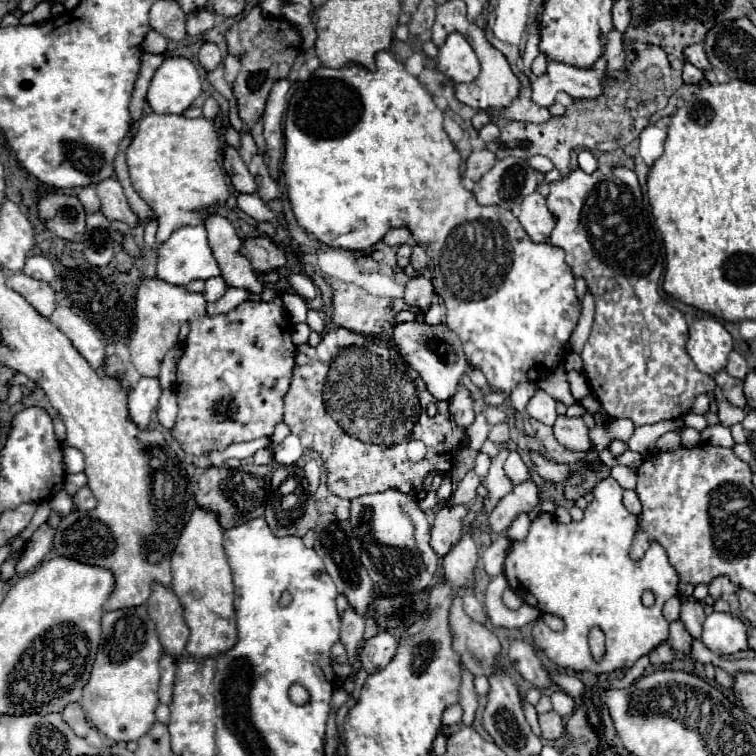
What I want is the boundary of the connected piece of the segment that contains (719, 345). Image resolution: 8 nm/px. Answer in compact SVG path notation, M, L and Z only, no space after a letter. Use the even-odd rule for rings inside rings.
M697 318L689 328L687 352L697 368L709 376L725 370L733 338L715 318Z

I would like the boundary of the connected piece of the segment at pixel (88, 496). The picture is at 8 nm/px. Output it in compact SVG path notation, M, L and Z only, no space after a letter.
M81 486L81 488L79 488L79 492L73 496L73 502L75 502L77 510L81 510L81 512L93 510L93 508L95 508L95 504L97 504L97 500L95 500L93 492L89 490L89 486Z

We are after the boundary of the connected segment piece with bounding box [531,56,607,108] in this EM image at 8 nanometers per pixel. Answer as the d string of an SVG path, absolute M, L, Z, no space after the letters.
M601 56L591 70L579 70L567 64L551 62L547 72L531 80L531 100L537 106L549 108L557 92L567 92L571 98L595 98L603 90L605 58Z

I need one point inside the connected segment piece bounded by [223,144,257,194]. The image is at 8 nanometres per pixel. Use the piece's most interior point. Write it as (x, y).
(243, 181)

